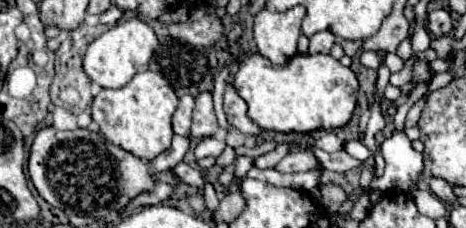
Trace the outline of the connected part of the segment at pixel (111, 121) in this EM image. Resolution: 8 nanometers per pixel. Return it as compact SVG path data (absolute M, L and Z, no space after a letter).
M140 71L122 89L102 89L92 103L92 119L100 125L100 131L108 141L140 157L142 161L152 161L170 147L174 137L172 115L176 105L178 97L162 73Z

